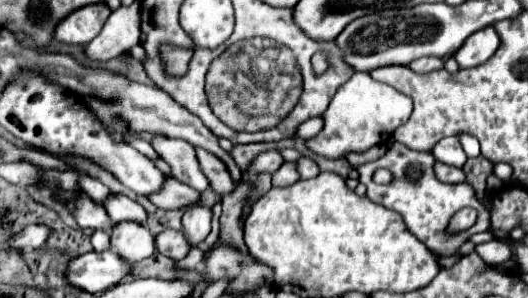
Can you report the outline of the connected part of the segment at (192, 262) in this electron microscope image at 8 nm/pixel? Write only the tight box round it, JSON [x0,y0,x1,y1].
[179,247,203,269]

